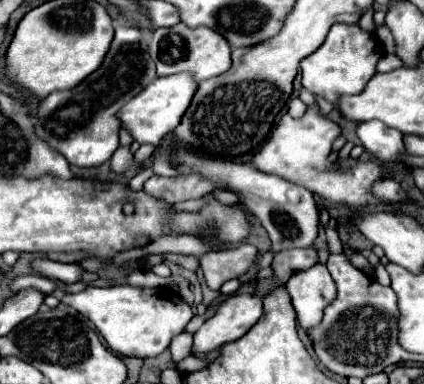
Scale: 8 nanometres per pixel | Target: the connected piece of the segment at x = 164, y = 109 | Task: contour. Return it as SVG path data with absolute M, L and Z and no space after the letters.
M168 75L154 79L148 87L144 87L136 97L132 97L118 113L116 117L122 123L122 129L126 129L134 141L140 145L150 143L158 145L164 135L168 135L182 119L184 111L188 109L188 103L192 99L192 91L196 91L196 81L192 75Z

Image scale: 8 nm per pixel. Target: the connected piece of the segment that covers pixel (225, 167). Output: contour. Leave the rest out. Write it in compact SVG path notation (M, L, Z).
M178 151L176 163L188 165L194 171L202 173L206 179L212 179L216 183L224 183L226 189L236 191L240 195L240 205L246 207L248 213L260 219L262 227L268 231L272 249L284 251L294 247L310 247L314 239L318 237L318 225L320 225L320 211L314 207L314 195L304 189L302 185L290 183L282 177L262 173L254 169L250 163L234 163L226 159L202 159L196 157L192 151Z

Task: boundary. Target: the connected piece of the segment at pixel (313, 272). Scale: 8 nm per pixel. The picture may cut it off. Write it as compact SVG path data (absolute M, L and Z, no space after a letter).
M317 263L310 269L296 273L286 289L298 315L300 327L308 333L322 321L322 311L336 299L336 283L325 264Z

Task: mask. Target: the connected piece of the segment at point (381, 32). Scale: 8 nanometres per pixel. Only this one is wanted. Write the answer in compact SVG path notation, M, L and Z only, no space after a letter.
M374 25L374 35L376 35L378 43L384 47L386 53L396 53L394 37L392 37L392 33L390 33L390 29L386 25Z

